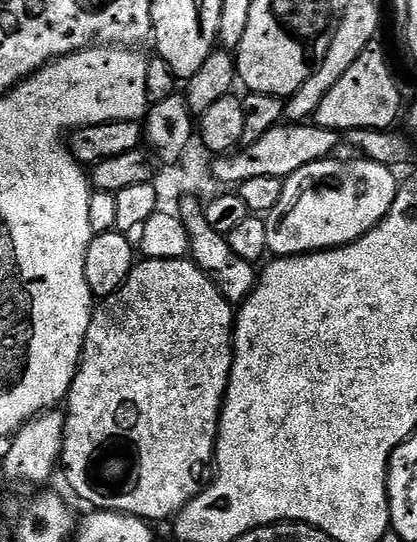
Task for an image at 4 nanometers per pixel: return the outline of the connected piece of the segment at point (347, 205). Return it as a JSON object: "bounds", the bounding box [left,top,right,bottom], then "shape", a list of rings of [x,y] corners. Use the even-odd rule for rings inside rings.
{"bounds":[268,159,401,257],"shape":[[[324,159],[317,163],[309,163],[309,167],[298,173],[298,180],[303,180],[303,190],[287,210],[282,210],[283,218],[268,228],[268,254],[275,257],[300,257],[303,253],[319,253],[322,249],[340,249],[342,245],[352,245],[358,237],[383,222],[385,215],[393,207],[393,199],[401,184],[400,178],[395,178],[396,170],[392,166],[366,159],[335,160]]]}

